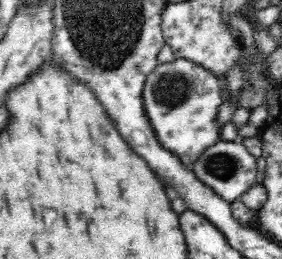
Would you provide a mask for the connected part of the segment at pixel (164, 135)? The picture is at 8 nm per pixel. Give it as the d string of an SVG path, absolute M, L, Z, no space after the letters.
M175 59L172 62L159 63L154 71L148 75L142 94L144 112L148 116L148 122L152 124L152 130L156 132L156 138L165 149L176 155L184 165L192 165L201 159L204 151L221 141L222 127L218 124L218 107L224 103L222 98L221 83L204 67L186 59Z

